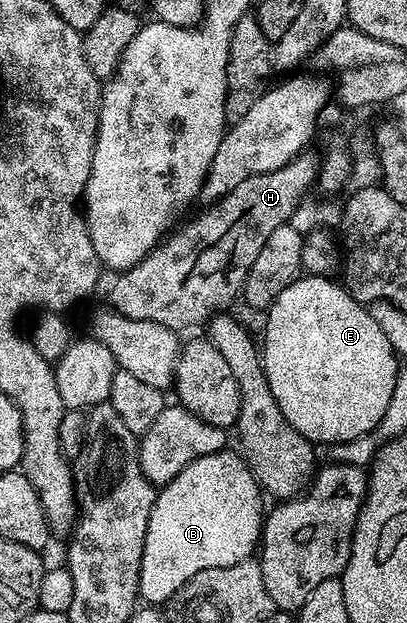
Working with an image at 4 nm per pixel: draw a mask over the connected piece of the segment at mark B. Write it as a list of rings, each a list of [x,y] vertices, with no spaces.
[[[224,451],[205,455],[186,465],[170,483],[158,490],[155,506],[149,515],[145,551],[139,564],[140,598],[148,606],[162,606],[162,601],[170,602],[173,594],[185,587],[185,583],[193,579],[197,571],[233,567],[233,563],[248,560],[256,552],[263,535],[265,508],[259,496],[259,483],[238,452]]]

